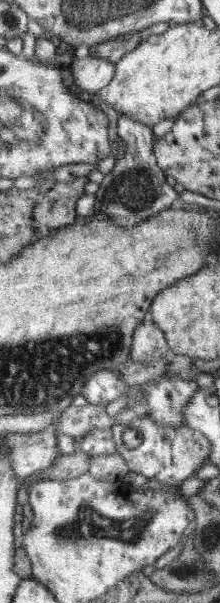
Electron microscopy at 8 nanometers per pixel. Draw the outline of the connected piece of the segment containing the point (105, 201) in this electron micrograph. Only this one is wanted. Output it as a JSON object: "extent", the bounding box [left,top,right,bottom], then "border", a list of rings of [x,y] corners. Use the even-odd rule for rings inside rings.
{"extent":[94,114,177,227],"border":[[[122,114],[118,117],[117,134],[126,142],[126,153],[122,159],[117,159],[113,169],[104,175],[100,190],[96,193],[94,209],[106,212],[110,220],[120,226],[132,227],[176,204],[177,193],[166,183],[167,175],[156,161],[152,126]]]}

